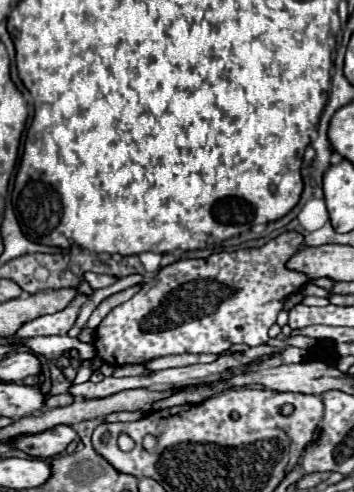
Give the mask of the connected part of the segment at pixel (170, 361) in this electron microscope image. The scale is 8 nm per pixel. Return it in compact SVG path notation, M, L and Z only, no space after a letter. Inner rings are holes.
M178 354L178 356L162 356L156 360L150 360L145 364L150 372L156 370L166 370L166 368L180 368L180 366L190 366L190 364L208 364L214 358L210 354L202 354L202 356L190 356L190 354Z

